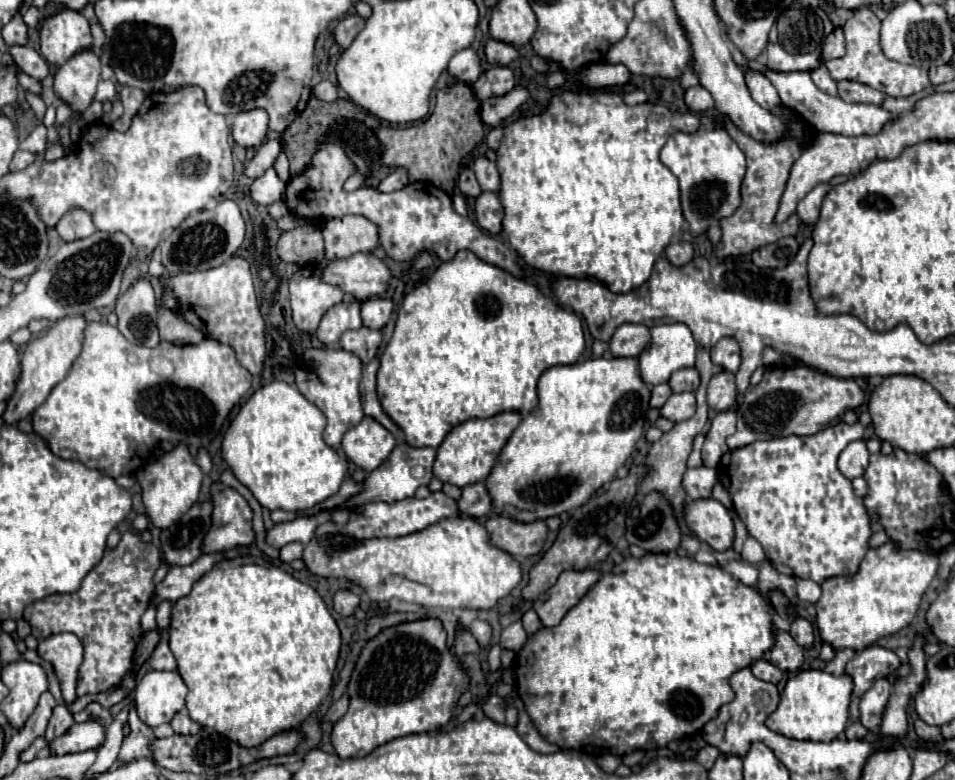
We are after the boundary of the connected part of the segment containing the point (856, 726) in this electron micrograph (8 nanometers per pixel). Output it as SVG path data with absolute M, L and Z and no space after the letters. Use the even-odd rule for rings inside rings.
M860 721L850 723L850 725L846 727L846 731L844 731L844 735L846 735L848 739L864 739L866 733L868 733L868 729L864 729L864 725L862 725Z

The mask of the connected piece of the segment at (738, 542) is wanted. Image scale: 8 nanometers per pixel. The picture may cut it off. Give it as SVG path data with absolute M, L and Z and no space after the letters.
M732 513L732 517L734 517L734 521L736 521L736 539L734 539L734 551L736 553L740 553L742 551L742 543L744 543L744 539L748 537L748 531L746 531L746 527L744 527L744 523L738 519L738 515L736 513Z

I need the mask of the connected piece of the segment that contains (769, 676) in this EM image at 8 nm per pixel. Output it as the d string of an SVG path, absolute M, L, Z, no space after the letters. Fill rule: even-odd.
M766 659L754 661L754 663L750 665L750 669L752 669L752 673L754 673L758 679L768 681L768 683L778 683L780 677L782 677L782 671L780 671L776 665L772 665L770 661L766 661Z

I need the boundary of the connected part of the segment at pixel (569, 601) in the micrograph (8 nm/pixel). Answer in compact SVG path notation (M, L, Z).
M590 567L580 571L564 571L558 581L534 603L534 611L538 613L542 625L558 625L568 609L572 609L598 579L600 573Z

